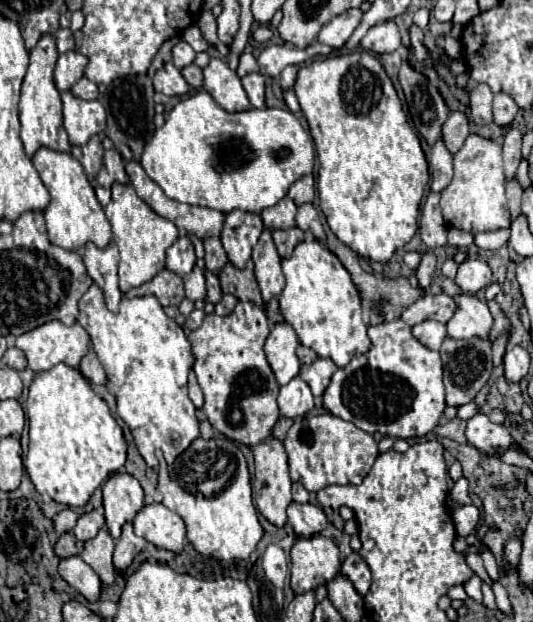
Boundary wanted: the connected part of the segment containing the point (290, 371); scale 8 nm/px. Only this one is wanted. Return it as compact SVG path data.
M278 323L266 339L264 351L266 351L272 371L276 375L278 385L286 385L300 371L296 347L298 347L298 335L294 333L294 329L288 323Z

